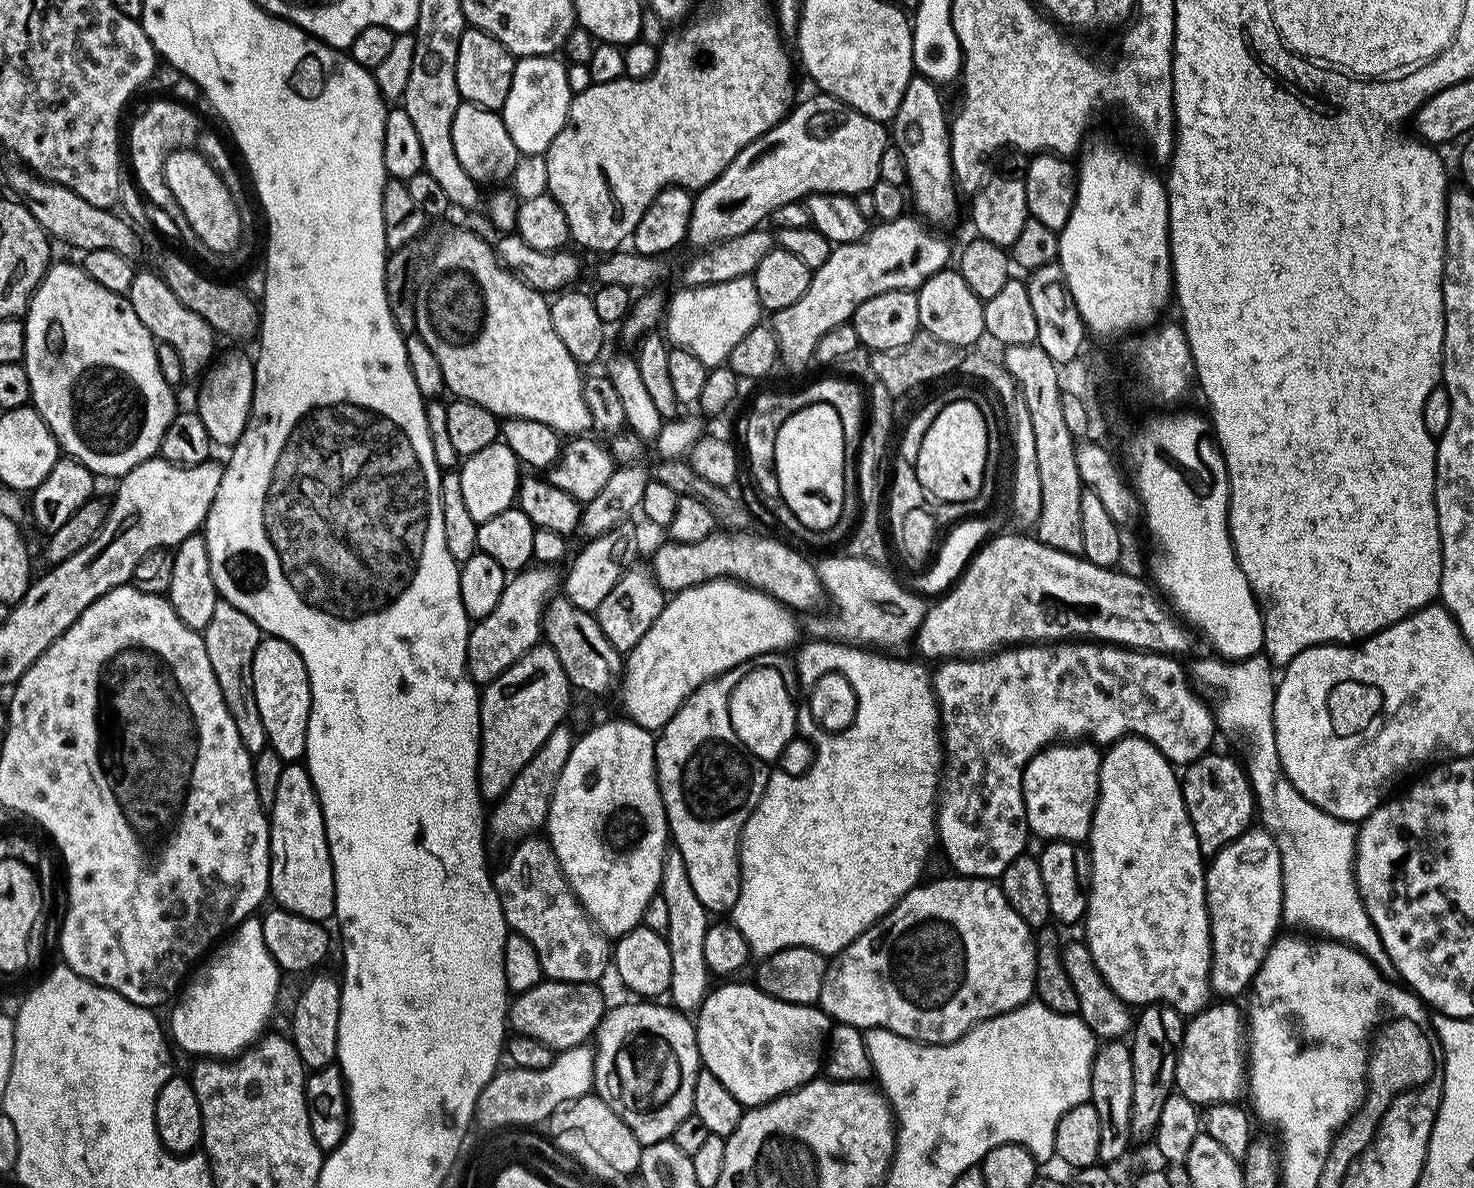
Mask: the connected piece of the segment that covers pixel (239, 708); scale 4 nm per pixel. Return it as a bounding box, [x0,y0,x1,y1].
[202,598,268,754]

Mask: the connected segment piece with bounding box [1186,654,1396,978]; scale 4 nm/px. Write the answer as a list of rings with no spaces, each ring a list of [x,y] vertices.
[[[1208,654],[1205,660],[1196,660],[1192,665],[1189,663],[1186,671],[1201,689],[1213,688],[1216,692],[1224,692],[1224,697],[1214,704],[1217,729],[1228,736],[1240,735],[1248,747],[1246,767],[1248,781],[1256,794],[1258,820],[1264,823],[1261,824],[1263,831],[1274,838],[1282,862],[1283,923],[1287,927],[1289,924],[1292,930],[1307,930],[1320,938],[1350,944],[1368,956],[1383,976],[1395,977],[1396,968],[1390,954],[1386,954],[1386,946],[1382,946],[1382,938],[1356,885],[1357,825],[1334,818],[1326,814],[1326,810],[1314,806],[1314,802],[1305,798],[1282,770],[1274,730],[1278,683],[1277,677],[1272,677],[1274,665],[1264,654],[1235,662]]]

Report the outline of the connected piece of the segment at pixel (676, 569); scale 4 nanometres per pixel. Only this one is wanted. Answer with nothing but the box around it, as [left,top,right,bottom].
[650,530,829,613]

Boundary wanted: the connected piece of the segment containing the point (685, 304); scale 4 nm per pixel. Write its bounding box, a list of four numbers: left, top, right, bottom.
[666,276,762,370]

